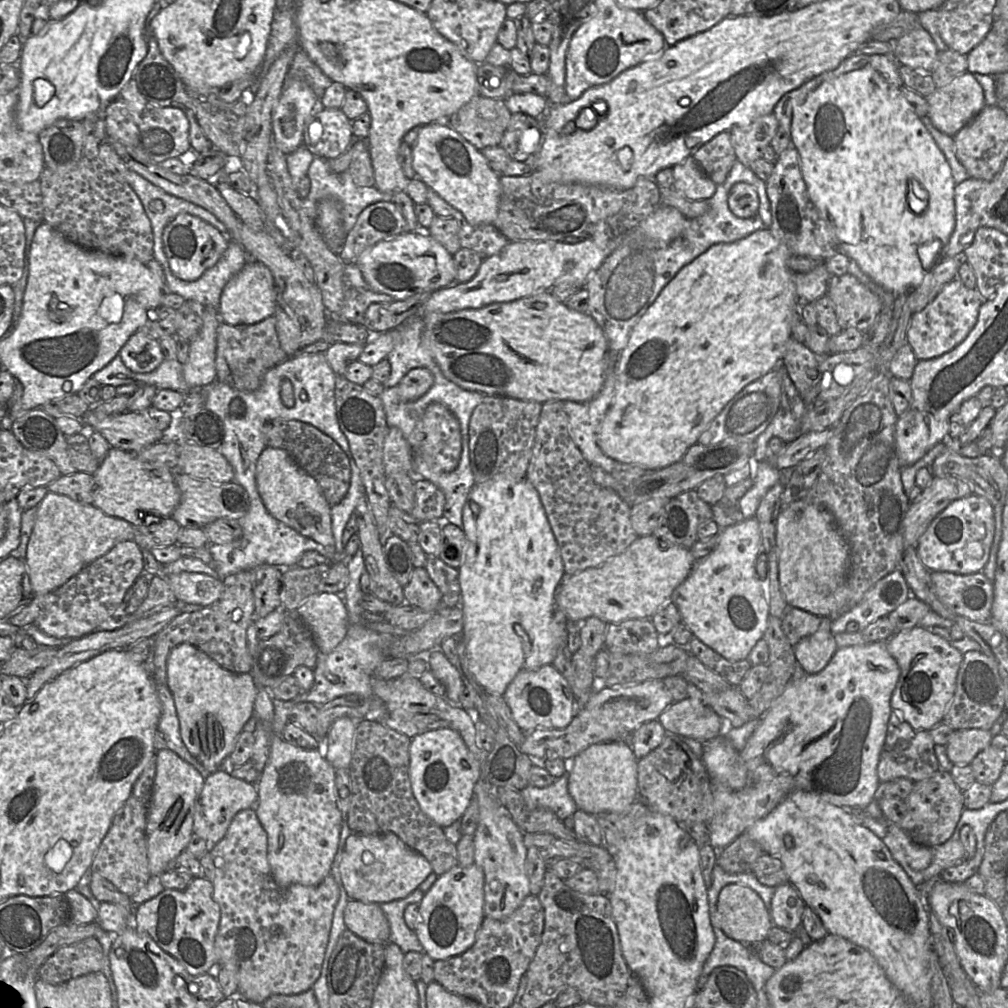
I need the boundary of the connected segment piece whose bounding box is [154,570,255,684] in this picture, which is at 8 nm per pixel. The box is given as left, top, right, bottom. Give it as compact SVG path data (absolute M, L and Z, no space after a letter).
M244 570L223 579L219 599L210 606L197 611L184 611L154 636L154 683L167 684L167 658L170 651L180 643L189 643L221 667L234 673L249 673L252 656L247 646L247 629L255 622L253 574Z

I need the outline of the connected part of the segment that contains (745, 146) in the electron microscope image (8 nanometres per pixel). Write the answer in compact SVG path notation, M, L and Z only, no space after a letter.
M768 114L756 118L747 126L736 126L730 130L731 143L737 159L745 166L763 158L764 149L775 136L779 122L774 115Z

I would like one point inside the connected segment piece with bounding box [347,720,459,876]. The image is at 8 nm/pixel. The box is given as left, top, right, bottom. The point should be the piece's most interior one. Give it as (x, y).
(382, 800)

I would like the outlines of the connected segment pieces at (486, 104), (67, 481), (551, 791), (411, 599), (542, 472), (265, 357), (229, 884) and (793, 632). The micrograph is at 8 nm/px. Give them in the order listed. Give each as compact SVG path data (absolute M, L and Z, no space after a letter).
M477 95L449 119L452 129L482 150L500 144L511 116L504 100Z
M76 471L61 475L47 486L49 492L61 494L85 504L93 504L96 482L93 474Z
M572 759L566 762L565 773L556 778L554 782L544 788L539 788L528 784L521 795L530 809L546 808L556 814L563 821L571 817L578 809L575 801L568 791L569 767Z
M414 567L410 580L403 587L405 603L420 607L427 611L435 611L440 607L441 592L430 578L425 567Z
M554 400L542 404L525 479L539 494L567 576L598 566L622 553L638 535L630 520L631 506L615 490L594 482L590 463L570 435L563 403Z
M274 315L255 324L230 325L221 322L217 328L216 380L234 389L244 392L257 390L265 373L286 358L288 356L279 344Z
M253 808L237 813L225 836L210 847L215 878L212 883L221 919L215 939L219 968L231 971L237 982L237 993L250 1002L261 1004L275 994L299 994L312 988L321 974L329 941L334 909L340 890L330 873L312 886L292 884L280 887L274 880L267 858L267 833Z
M787 606L781 620L781 628L792 646L802 638L813 635L818 630L830 630L831 619L800 608Z

